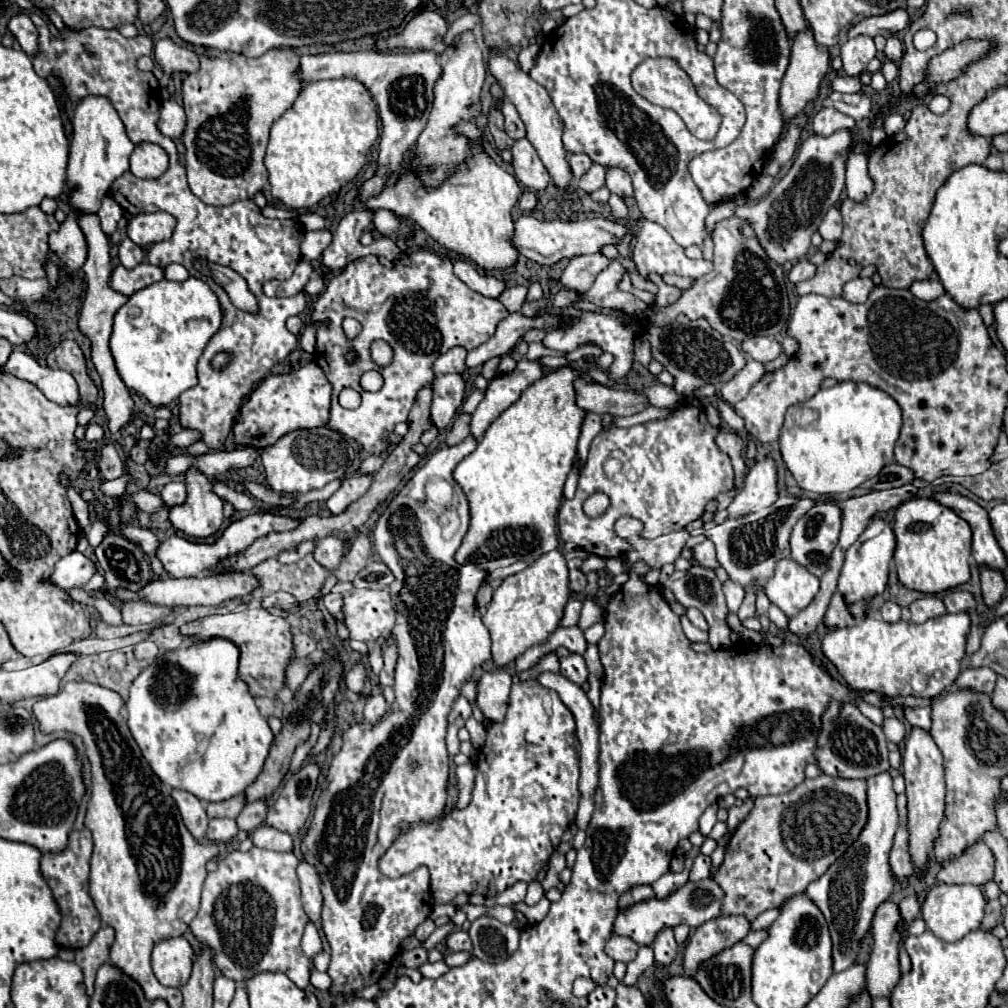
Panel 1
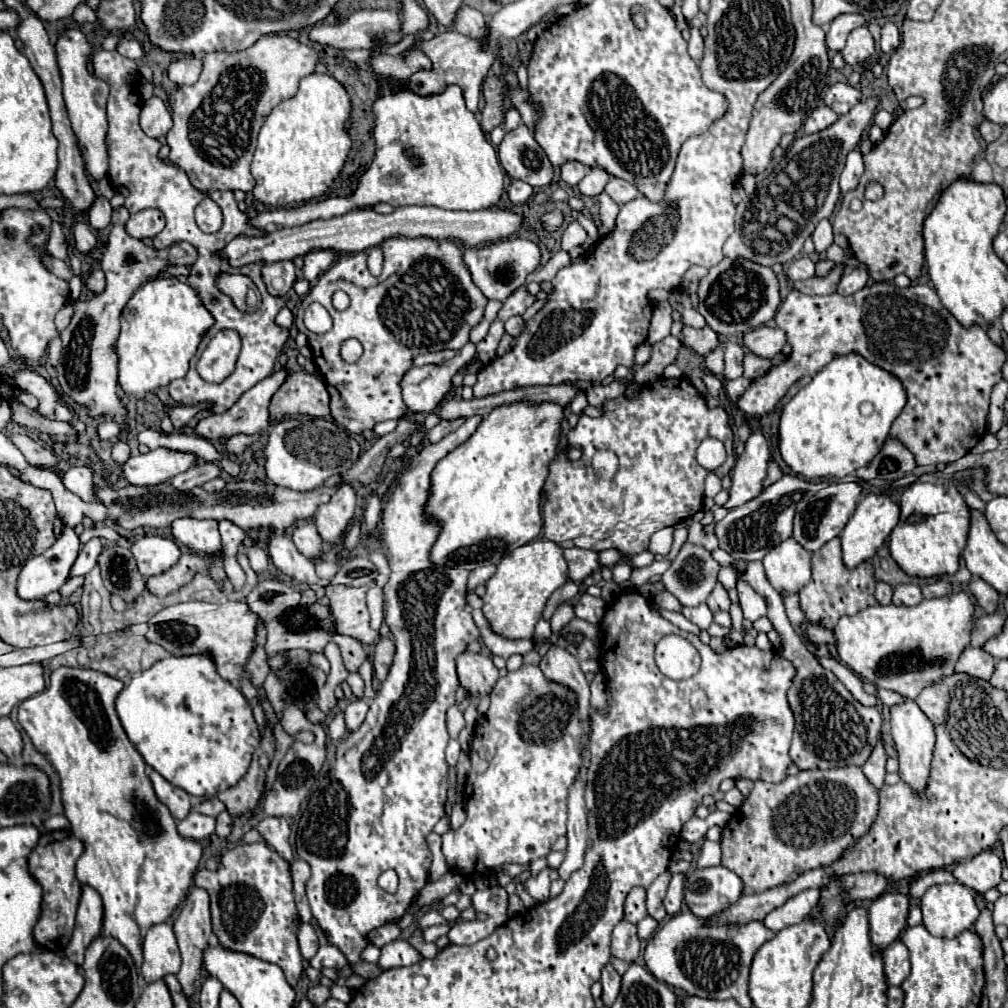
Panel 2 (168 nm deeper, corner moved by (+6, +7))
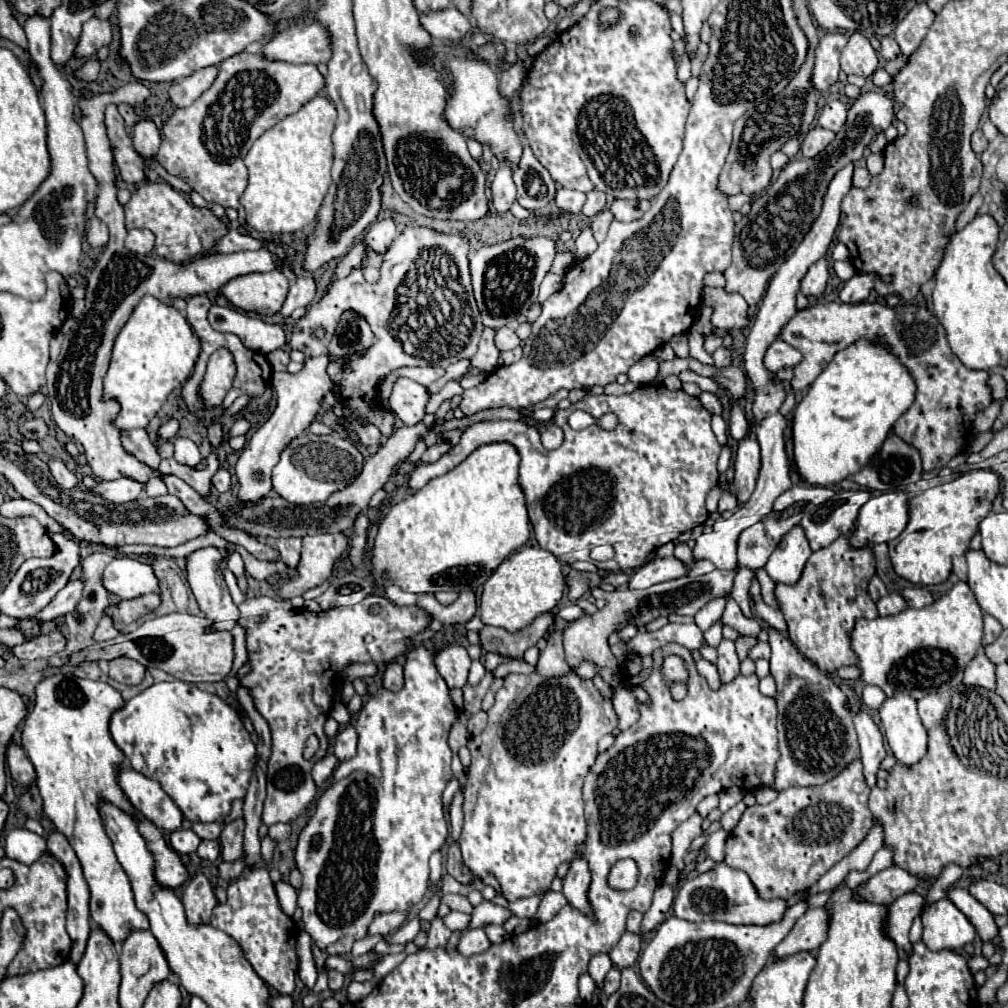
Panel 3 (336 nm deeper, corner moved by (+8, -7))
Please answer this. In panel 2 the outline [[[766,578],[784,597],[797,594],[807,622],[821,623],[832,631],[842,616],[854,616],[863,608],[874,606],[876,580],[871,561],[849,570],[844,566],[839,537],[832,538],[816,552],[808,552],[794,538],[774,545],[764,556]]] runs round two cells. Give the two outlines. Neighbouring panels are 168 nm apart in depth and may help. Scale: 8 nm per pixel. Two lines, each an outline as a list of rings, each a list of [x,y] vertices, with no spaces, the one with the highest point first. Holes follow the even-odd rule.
[[[839,537],[832,538],[820,550],[811,553],[811,580],[798,592],[807,622],[821,623],[832,631],[842,616],[854,616],[863,608],[874,606],[876,580],[871,561],[849,570],[844,566]]]
[[[794,538],[774,545],[764,556],[763,565],[766,578],[781,597],[798,594],[811,580],[811,552]]]

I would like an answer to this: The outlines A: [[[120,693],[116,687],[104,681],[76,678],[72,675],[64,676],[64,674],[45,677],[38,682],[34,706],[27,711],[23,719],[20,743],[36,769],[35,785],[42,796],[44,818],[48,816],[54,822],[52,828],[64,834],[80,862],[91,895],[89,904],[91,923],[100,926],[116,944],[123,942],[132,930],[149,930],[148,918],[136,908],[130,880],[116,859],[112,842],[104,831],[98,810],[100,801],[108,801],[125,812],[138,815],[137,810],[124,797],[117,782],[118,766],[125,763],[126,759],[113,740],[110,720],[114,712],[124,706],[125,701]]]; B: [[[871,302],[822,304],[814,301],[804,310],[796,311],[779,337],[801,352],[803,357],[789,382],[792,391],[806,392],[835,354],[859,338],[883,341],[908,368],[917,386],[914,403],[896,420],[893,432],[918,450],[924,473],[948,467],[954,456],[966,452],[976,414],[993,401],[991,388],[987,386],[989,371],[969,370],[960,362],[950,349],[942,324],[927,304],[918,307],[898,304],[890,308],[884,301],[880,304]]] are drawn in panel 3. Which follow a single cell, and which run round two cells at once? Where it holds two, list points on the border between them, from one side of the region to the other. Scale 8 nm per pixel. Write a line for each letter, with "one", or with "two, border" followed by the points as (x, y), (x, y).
A: one
B: one

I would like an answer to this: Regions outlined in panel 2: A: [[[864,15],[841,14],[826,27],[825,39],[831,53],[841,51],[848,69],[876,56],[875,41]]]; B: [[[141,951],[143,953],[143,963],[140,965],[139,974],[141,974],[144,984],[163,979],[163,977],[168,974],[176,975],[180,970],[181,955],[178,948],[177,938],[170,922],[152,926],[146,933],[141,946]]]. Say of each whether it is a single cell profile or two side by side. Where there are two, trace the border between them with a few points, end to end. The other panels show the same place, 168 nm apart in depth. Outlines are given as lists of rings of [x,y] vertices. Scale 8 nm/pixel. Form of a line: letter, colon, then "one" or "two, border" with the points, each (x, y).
A: two, border (866, 27), (856, 27), (847, 36), (841, 51)
B: one

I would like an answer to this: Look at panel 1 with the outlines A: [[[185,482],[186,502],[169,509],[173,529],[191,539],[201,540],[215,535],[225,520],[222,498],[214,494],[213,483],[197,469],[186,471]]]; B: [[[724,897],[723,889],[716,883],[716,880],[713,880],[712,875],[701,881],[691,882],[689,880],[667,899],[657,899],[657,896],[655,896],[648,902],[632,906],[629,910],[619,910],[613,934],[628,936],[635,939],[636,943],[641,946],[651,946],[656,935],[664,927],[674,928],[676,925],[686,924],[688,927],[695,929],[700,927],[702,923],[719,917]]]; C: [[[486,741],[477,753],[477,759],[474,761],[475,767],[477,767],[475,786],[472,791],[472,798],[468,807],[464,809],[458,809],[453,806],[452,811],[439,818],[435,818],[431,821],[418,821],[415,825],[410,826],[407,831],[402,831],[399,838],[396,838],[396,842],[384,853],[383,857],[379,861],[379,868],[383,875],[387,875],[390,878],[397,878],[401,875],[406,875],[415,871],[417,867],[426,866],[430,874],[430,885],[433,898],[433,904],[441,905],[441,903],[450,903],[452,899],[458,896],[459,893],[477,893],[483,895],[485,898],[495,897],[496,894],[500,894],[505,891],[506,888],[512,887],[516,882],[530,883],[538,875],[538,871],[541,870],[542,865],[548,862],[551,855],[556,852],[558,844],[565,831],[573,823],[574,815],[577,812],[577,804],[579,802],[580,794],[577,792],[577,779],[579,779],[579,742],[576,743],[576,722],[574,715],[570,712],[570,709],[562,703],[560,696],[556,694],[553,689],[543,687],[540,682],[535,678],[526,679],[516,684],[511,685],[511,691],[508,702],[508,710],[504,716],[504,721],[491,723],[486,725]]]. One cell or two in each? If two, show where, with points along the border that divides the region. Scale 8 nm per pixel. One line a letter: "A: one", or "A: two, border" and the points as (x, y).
A: one
B: one
C: one

